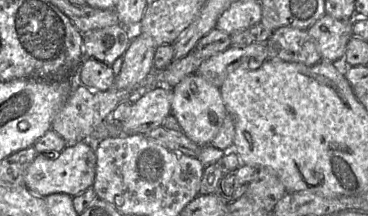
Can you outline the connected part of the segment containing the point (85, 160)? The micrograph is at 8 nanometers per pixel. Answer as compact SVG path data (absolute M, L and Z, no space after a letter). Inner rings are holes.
M80 141L76 144L67 144L54 159L37 155L26 171L24 185L33 194L41 197L55 193L64 193L74 197L93 186L95 170L94 145L89 141Z

